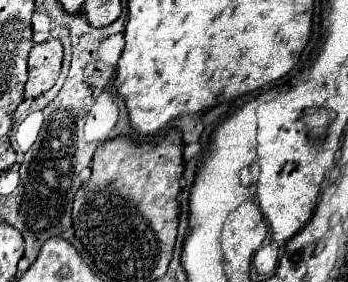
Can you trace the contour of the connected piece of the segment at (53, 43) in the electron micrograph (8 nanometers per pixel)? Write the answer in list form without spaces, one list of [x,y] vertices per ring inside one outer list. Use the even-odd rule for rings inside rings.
[[[52,38],[42,44],[34,44],[28,60],[28,82],[24,88],[26,98],[36,98],[48,92],[58,80],[62,66],[62,44]]]

